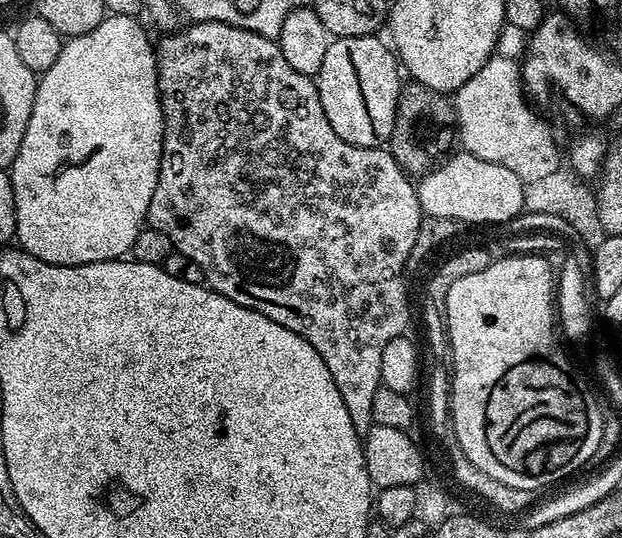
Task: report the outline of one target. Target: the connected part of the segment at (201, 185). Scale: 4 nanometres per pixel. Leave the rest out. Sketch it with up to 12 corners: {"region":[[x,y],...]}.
{"region":[[276,40],[155,44],[148,227],[295,330],[355,430],[423,219]]}

